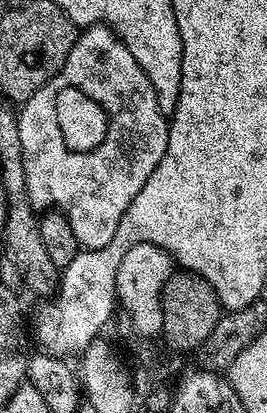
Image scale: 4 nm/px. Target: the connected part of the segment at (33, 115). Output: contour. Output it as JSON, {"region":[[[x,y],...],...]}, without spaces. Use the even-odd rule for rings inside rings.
{"region":[[[94,25],[78,34],[61,72],[24,100],[22,107],[25,108],[19,111],[17,124],[31,205],[41,213],[60,209],[67,221],[71,221],[71,229],[75,229],[82,248],[107,245],[115,237],[119,217],[135,201],[135,193],[147,185],[147,177],[155,173],[155,165],[167,153],[169,119],[159,109],[147,73],[143,73],[125,40],[112,27]]]}

